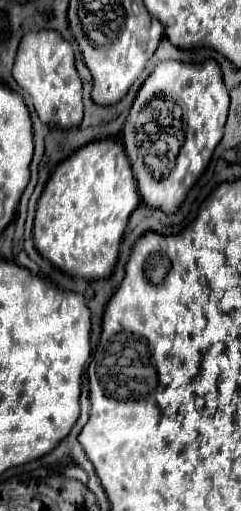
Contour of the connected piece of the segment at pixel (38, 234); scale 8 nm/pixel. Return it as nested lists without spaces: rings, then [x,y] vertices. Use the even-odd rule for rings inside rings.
[[[114,139],[88,143],[66,159],[50,177],[38,199],[34,245],[60,271],[92,279],[112,275],[128,217],[140,205],[136,179],[124,147]]]

